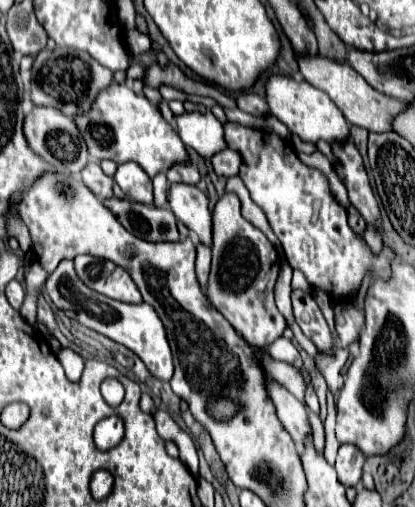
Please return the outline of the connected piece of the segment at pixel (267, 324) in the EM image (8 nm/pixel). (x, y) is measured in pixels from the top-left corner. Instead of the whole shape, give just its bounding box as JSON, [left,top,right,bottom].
[207,192,287,348]

